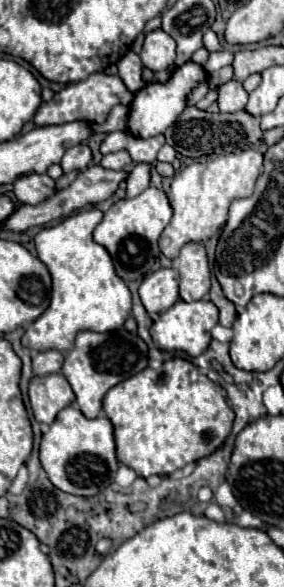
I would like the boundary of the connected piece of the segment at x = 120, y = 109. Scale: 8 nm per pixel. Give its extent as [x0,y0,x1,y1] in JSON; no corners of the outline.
[95,104,127,134]

